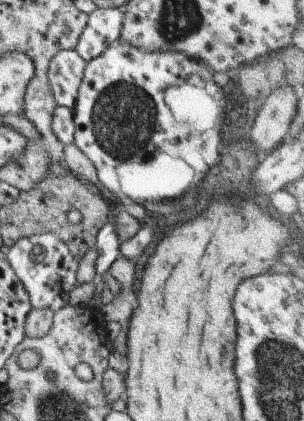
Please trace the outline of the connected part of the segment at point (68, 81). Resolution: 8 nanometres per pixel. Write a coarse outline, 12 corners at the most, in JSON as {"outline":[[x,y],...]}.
{"outline":[[73,49],[47,75],[58,107],[73,108],[87,64]]}

